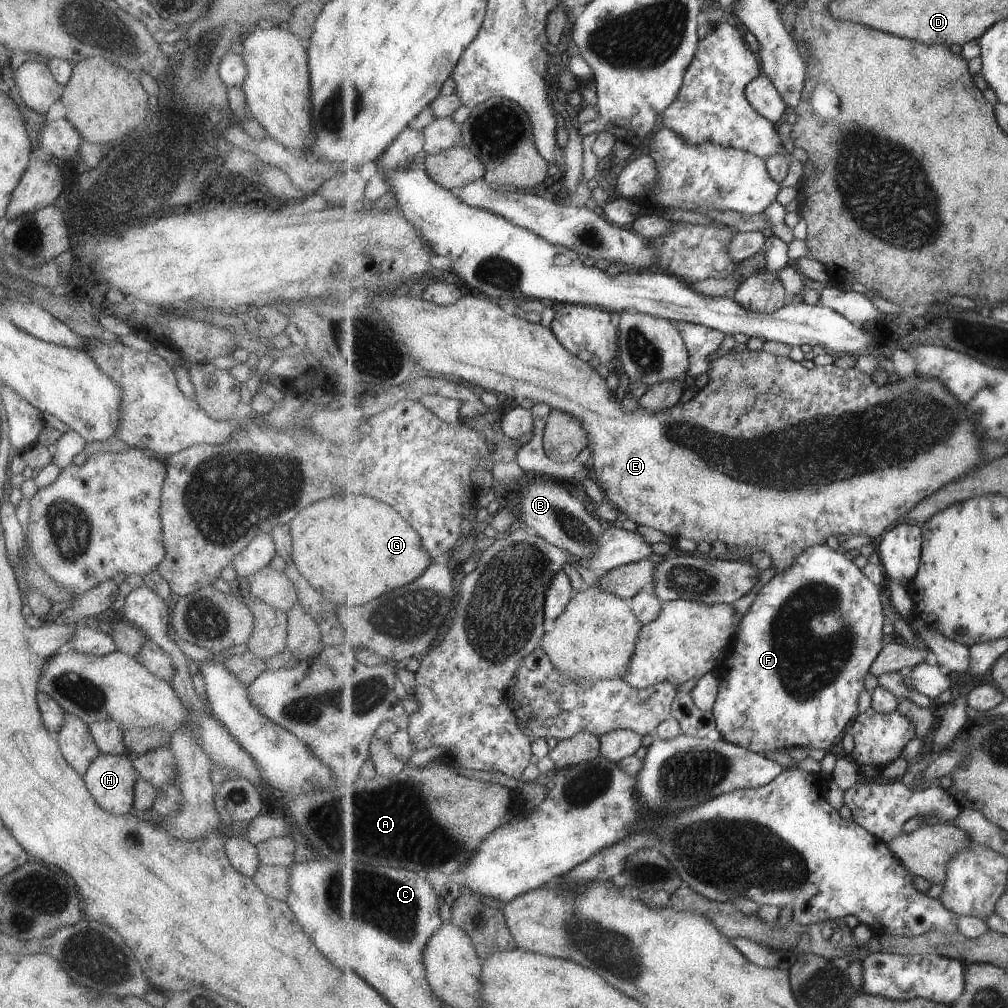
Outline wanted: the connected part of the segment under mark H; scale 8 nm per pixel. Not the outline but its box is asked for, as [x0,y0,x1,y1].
[83,753,138,814]

